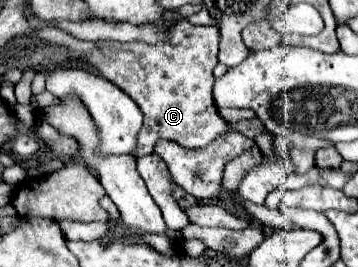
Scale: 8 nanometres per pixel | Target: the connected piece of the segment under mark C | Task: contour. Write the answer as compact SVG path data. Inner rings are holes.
M181 20L169 34L171 40L163 44L99 42L99 48L85 58L109 82L129 94L145 114L135 156L153 154L153 146L161 138L173 140L183 148L203 148L231 130L229 122L213 106L213 68L217 66L219 30Z

